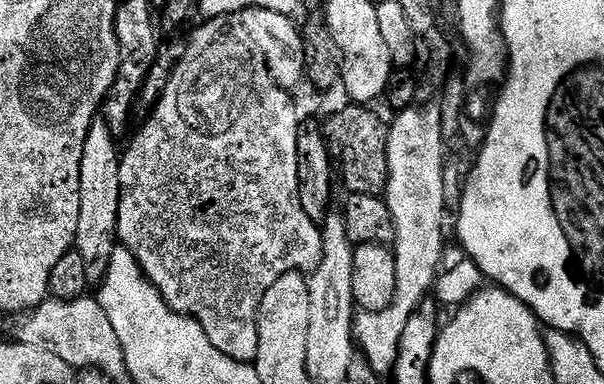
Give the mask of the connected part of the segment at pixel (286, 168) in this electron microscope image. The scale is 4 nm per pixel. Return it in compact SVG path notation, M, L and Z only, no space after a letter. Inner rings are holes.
M213 16L203 21L205 24L193 34L192 37L187 37L184 45L184 53L182 58L176 62L176 69L172 71L172 77L168 79L166 90L162 94L162 98L157 102L156 107L151 109L148 121L141 126L136 132L136 137L132 140L132 145L127 149L123 149L120 157L120 173L122 174L122 198L118 206L118 230L116 235L119 243L126 249L130 250L130 254L134 254L134 258L138 262L138 266L144 271L144 277L154 285L162 294L162 298L174 309L178 314L183 316L192 316L202 326L202 330L206 330L206 338L210 338L210 342L214 342L214 347L222 350L222 354L226 354L226 358L234 358L243 364L251 364L256 359L258 354L258 310L262 306L262 298L266 298L266 290L270 290L270 286L274 286L274 282L278 282L278 278L282 278L282 274L290 274L291 272L303 272L311 274L321 264L322 250L324 243L321 238L321 225L315 224L306 216L302 210L301 199L298 194L298 130L302 121L301 114L296 113L296 104L292 101L293 93L289 89L278 86L278 82L274 82L274 78L270 74L270 70L266 66L266 62L262 58L262 54L256 46L250 43L245 37L243 31L239 27L236 28L231 23L233 22L226 16Z

